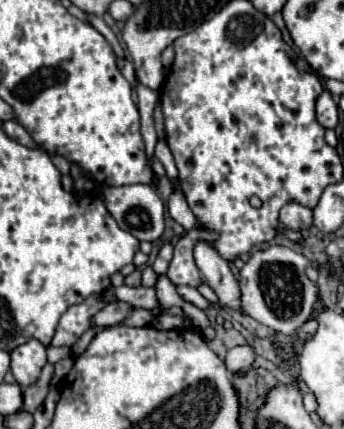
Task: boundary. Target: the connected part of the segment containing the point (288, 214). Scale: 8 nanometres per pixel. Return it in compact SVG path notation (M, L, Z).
M287 203L279 211L279 227L289 229L289 231L311 229L311 209L299 203Z

